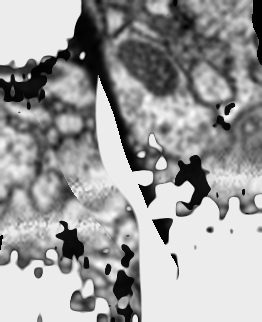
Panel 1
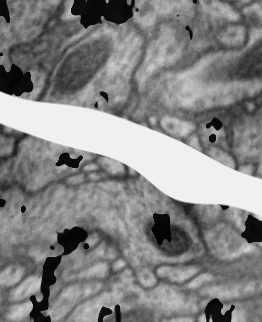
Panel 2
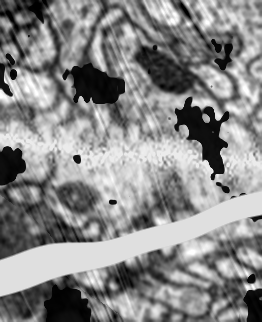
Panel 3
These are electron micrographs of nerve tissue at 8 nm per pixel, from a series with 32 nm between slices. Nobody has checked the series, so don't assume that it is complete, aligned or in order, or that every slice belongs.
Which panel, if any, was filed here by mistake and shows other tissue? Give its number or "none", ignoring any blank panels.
none

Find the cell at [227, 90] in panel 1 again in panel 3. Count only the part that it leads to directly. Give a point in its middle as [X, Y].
[219, 84]

